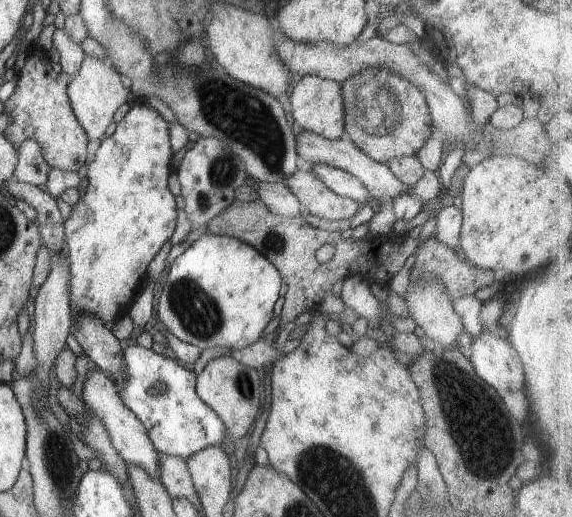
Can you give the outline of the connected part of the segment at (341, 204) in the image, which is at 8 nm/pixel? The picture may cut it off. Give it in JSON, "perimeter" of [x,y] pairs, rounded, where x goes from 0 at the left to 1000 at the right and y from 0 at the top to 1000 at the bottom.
{"perimeter":[[[514,331],[500,342],[500,360],[517,379],[533,416],[601,427],[629,404],[622,389],[577,371],[542,331]]]}

